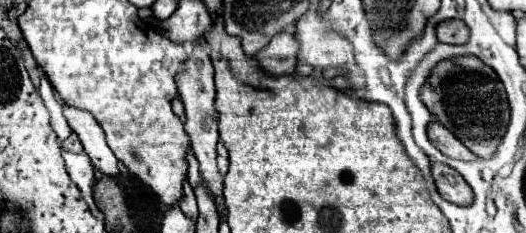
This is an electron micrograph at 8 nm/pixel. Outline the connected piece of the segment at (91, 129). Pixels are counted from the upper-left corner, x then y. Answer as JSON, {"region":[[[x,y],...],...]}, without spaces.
{"region":[[[63,105],[63,115],[65,115],[69,127],[79,135],[81,145],[83,145],[85,153],[91,157],[93,167],[97,167],[103,175],[115,177],[119,173],[117,157],[109,149],[109,145],[105,141],[105,133],[103,133],[101,125],[97,123],[97,119],[89,111],[77,109],[71,105]]]}

